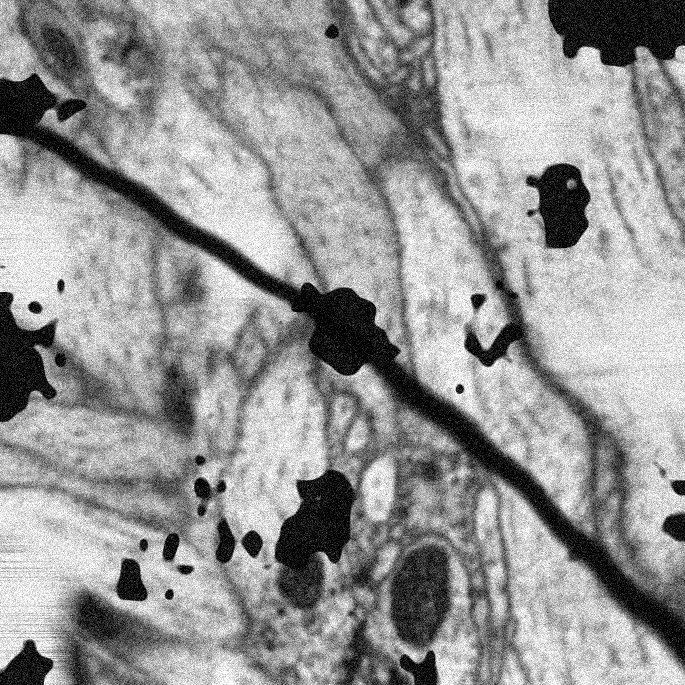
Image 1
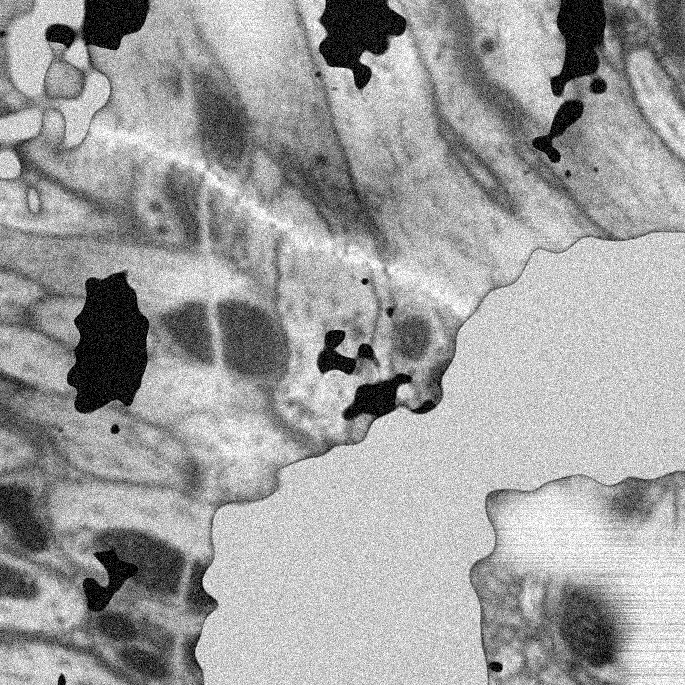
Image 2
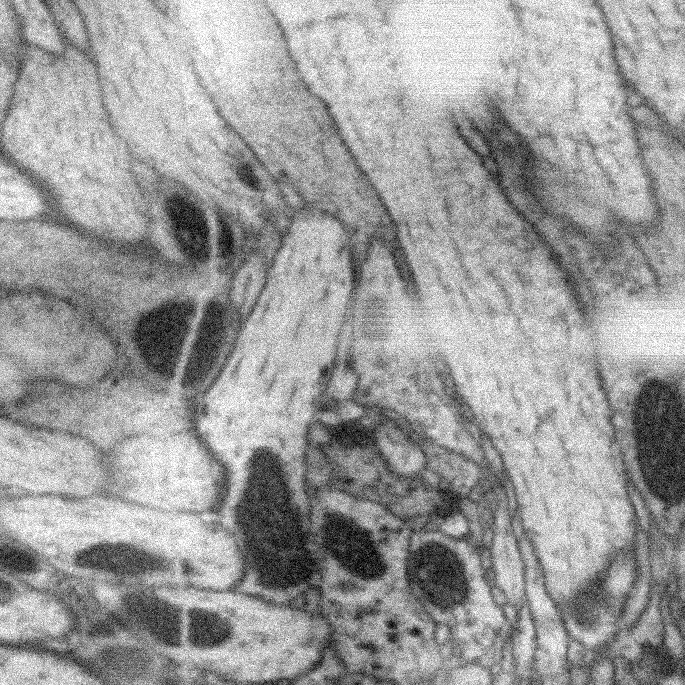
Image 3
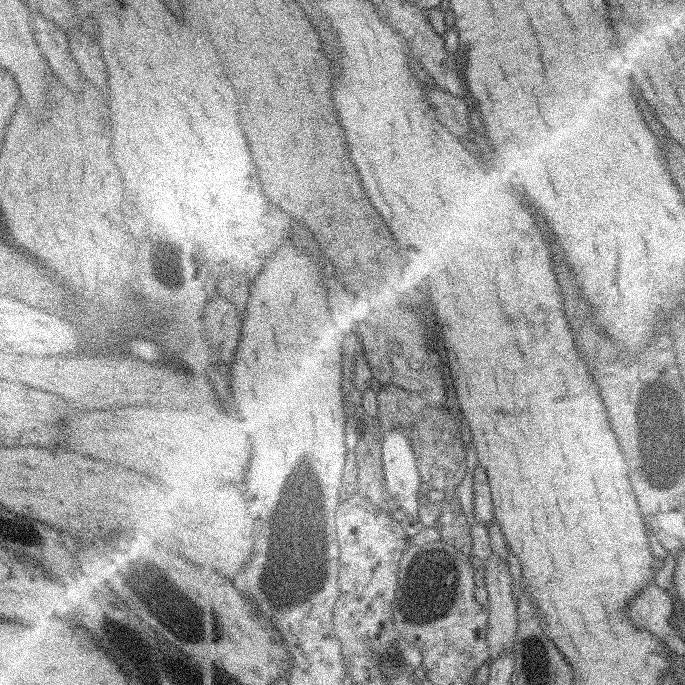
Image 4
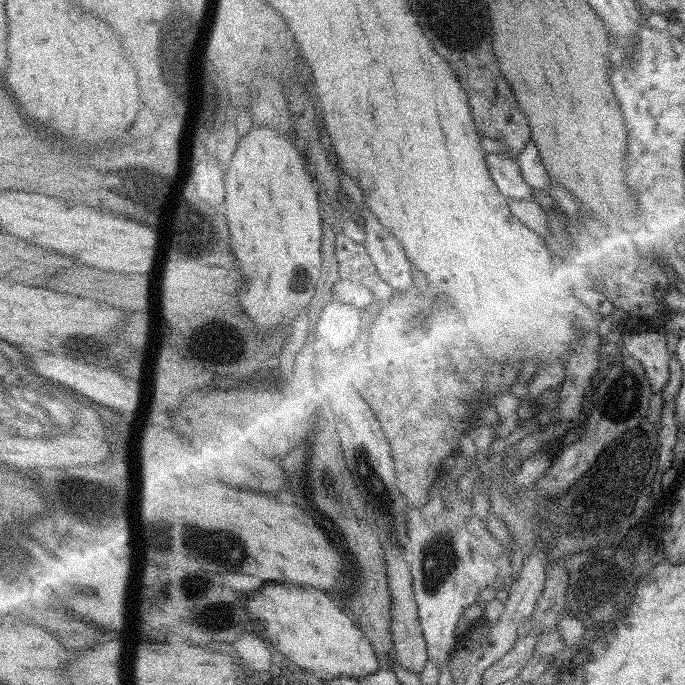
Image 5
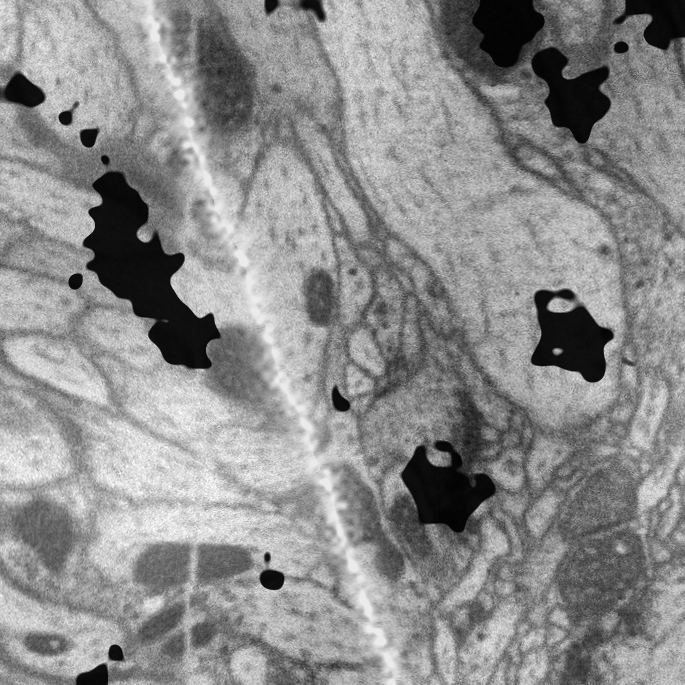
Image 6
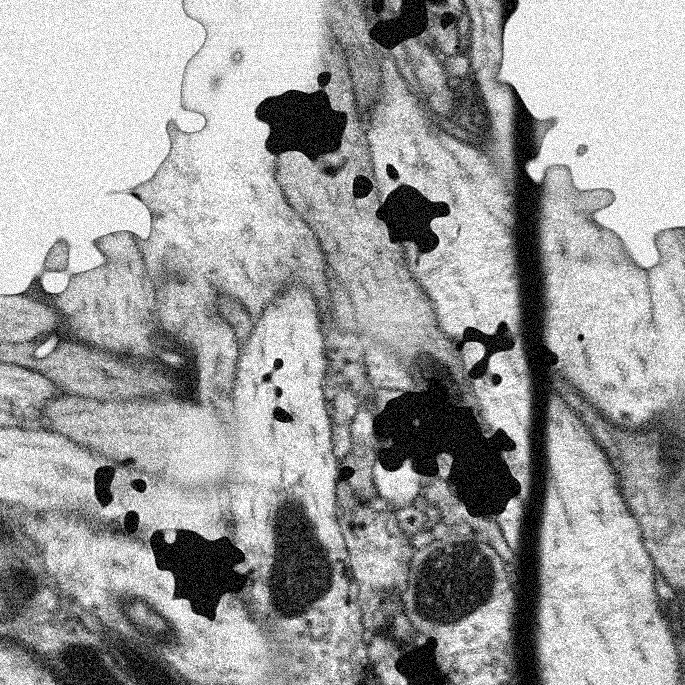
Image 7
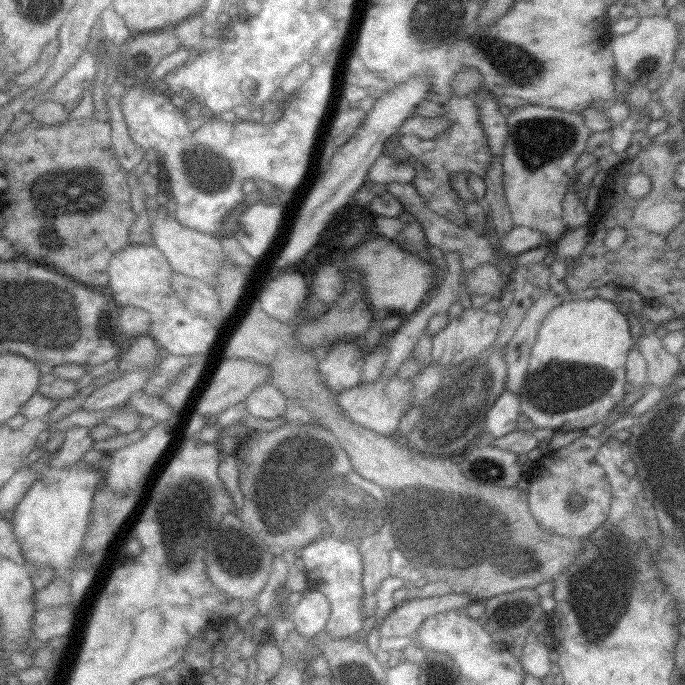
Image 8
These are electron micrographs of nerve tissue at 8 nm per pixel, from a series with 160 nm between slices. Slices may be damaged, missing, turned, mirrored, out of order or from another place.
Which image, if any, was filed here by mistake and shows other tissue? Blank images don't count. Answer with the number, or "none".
8

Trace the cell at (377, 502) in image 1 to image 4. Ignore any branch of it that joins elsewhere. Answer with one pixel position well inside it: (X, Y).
(403, 477)

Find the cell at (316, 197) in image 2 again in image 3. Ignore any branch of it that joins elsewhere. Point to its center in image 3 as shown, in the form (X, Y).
(344, 382)

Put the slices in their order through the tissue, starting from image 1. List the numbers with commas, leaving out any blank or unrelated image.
1, 7, 4, 3, 2, 6, 5

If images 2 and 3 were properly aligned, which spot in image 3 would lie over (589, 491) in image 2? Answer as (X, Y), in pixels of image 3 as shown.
(565, 506)

